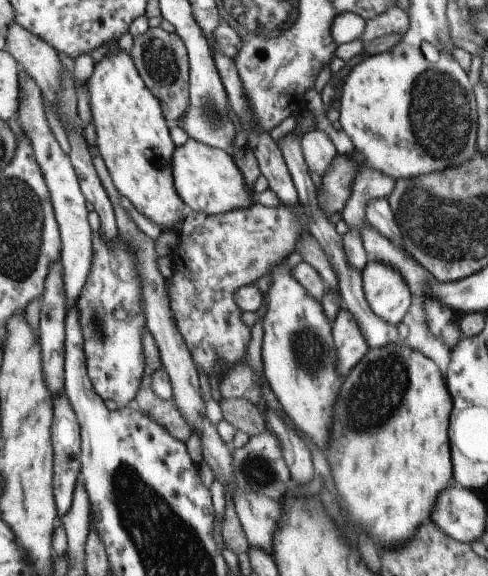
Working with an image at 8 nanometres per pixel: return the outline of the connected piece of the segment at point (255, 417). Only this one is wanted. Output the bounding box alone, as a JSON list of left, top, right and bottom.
[218,398,266,437]

